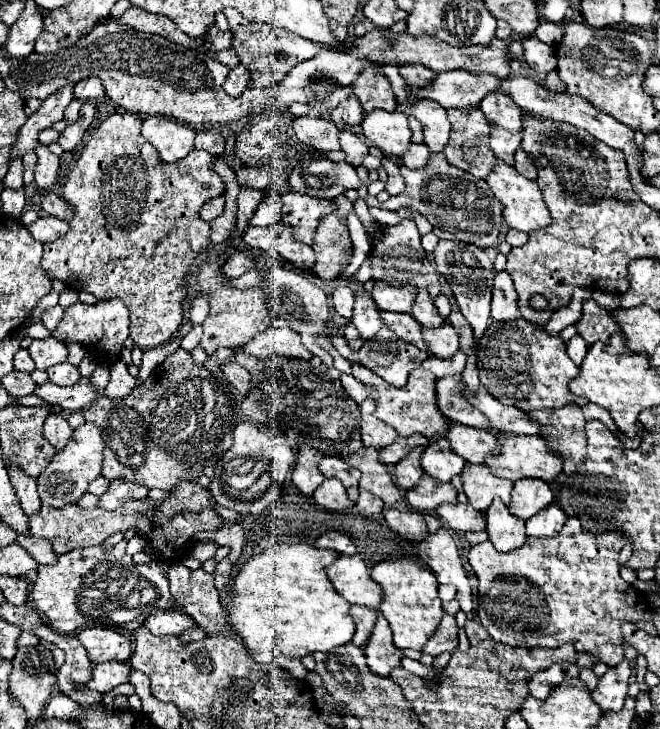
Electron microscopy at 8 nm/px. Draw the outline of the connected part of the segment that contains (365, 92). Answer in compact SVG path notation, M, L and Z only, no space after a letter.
M369 62L367 68L357 74L353 92L361 102L363 114L371 114L377 108L387 112L397 108L397 98L391 90L389 78L383 74L383 62Z

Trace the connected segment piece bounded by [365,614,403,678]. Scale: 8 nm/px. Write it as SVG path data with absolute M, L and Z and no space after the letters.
M381 614L377 616L377 624L373 628L369 644L365 646L365 656L367 656L367 666L377 676L387 678L393 668L401 666L403 652L393 646L389 622L385 622L385 618Z

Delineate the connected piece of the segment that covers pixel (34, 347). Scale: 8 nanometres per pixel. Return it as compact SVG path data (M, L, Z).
M55 338L33 340L27 350L29 350L37 370L49 370L51 366L67 360L67 346Z

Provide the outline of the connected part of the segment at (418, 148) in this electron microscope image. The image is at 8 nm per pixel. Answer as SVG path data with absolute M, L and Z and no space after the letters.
M413 144L409 154L405 154L405 158L401 158L401 160L403 160L403 164L407 168L423 168L429 162L429 154L431 152L429 152L429 148L425 144Z

